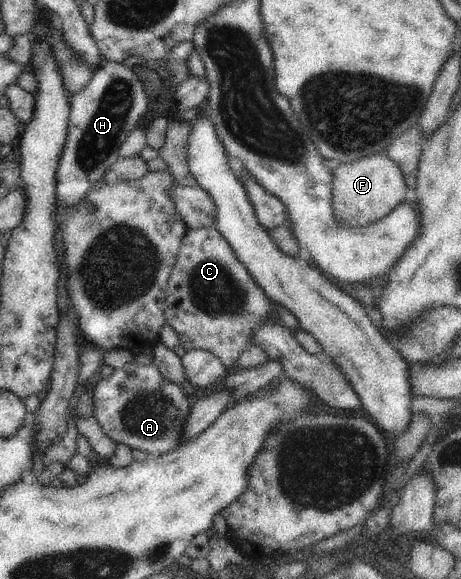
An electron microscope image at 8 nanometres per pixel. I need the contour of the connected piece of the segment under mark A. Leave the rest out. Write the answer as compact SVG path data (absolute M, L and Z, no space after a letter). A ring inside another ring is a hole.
M128 363L124 368L114 371L108 379L99 381L93 390L93 414L103 431L115 442L124 443L132 450L146 452L149 458L158 457L180 446L179 434L192 404L193 399L179 385L160 375L159 370L152 364Z

